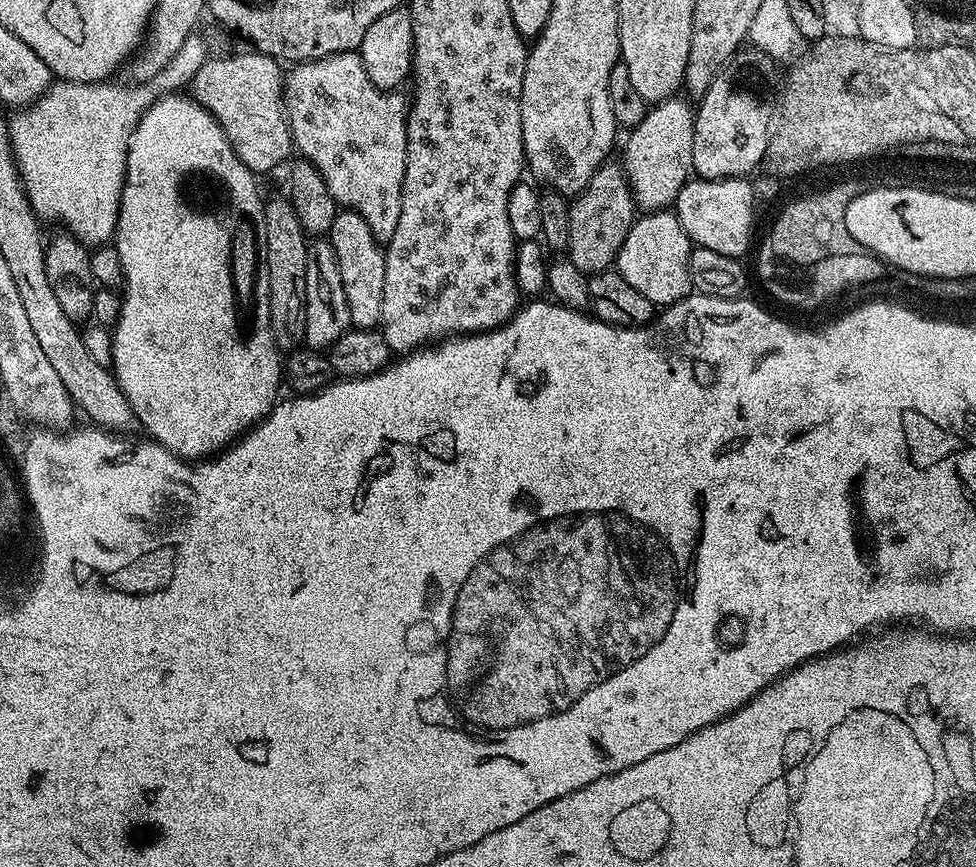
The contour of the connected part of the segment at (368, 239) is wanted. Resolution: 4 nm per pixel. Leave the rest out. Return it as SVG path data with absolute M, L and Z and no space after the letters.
M351 210L337 211L334 226L326 233L338 258L338 270L342 274L342 286L346 290L346 302L350 306L350 318L358 328L376 328L382 314L382 290L386 286L386 258L381 241L374 238L366 218Z

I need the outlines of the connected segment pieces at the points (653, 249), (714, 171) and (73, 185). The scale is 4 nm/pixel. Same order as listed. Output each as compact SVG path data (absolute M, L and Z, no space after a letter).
M652 210L633 220L630 234L626 234L626 242L622 242L622 250L616 255L614 268L634 290L638 290L638 294L646 294L654 306L676 304L694 292L690 278L693 247L675 211Z
M737 55L735 67L720 80L710 82L710 90L699 97L695 109L692 172L701 180L744 178L764 160L769 134L765 131L766 110L760 71L766 60L763 55L754 55Z
M56 82L49 87L35 103L21 107L20 112L14 115L8 122L8 136L12 140L12 150L15 156L28 156L28 172L40 172L40 204L44 204L45 221L50 222L55 216L61 216L68 224L80 224L79 239L88 246L104 246L115 237L116 219L120 213L120 195L124 189L124 171L128 165L128 147L130 138L138 126L138 122L144 117L145 107L148 105L148 92L140 92L135 86L123 88L116 82L97 82L95 84L78 84L75 82Z

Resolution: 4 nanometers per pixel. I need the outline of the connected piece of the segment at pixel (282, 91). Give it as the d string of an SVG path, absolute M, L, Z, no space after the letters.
M247 51L237 56L220 56L217 60L209 58L193 78L190 92L222 126L244 165L263 174L274 171L294 152L286 111L286 76L283 71L280 73L282 64L275 56Z

